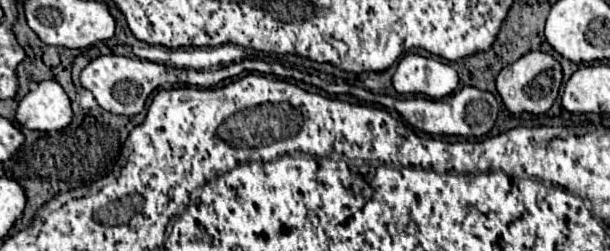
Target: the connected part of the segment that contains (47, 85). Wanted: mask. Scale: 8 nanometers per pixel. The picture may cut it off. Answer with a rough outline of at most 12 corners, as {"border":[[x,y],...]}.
{"border":[[41,81],[17,107],[27,129],[57,131],[71,99],[57,81]]}

